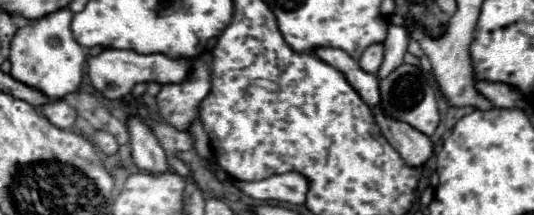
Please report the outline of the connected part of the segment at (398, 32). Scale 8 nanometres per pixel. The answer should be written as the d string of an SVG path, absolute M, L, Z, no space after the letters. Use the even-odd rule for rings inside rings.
M396 25L388 27L388 37L384 41L384 61L376 73L378 79L388 77L388 73L392 73L392 69L396 69L404 61L408 41L410 41L408 31L404 27L396 27Z

